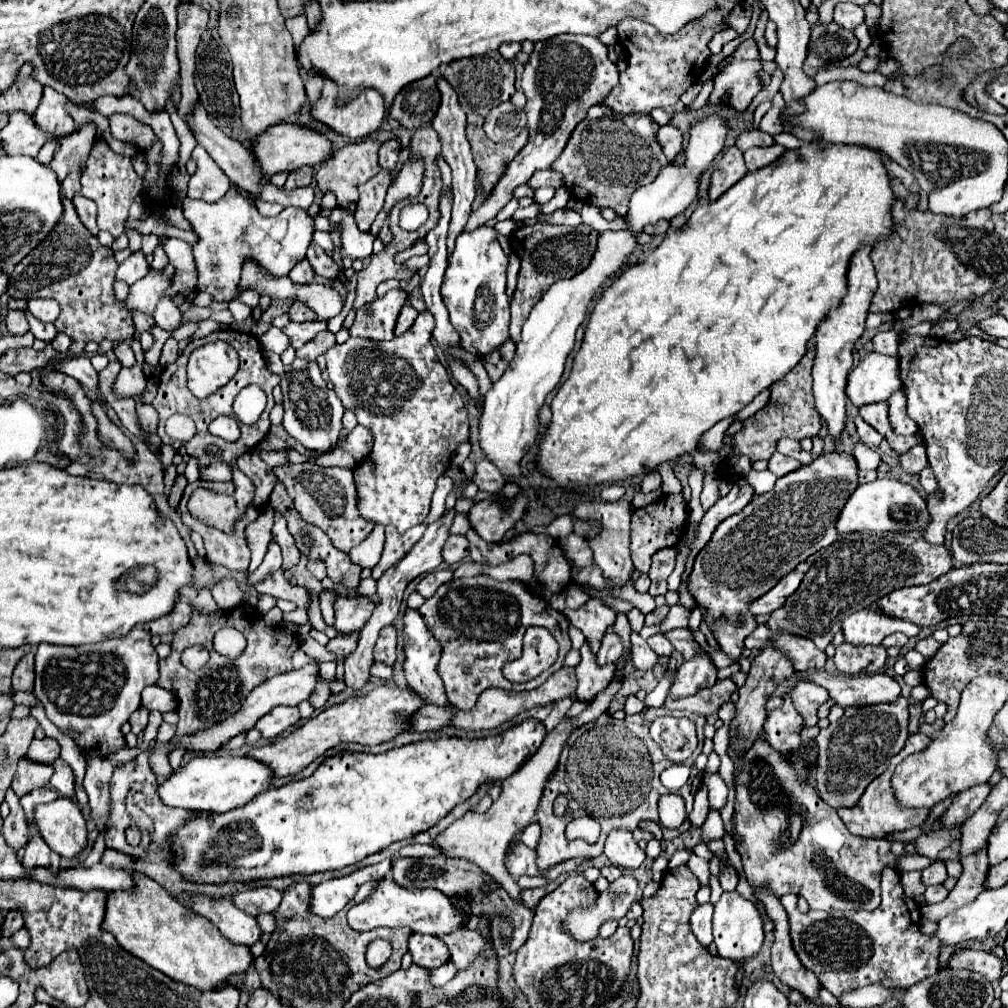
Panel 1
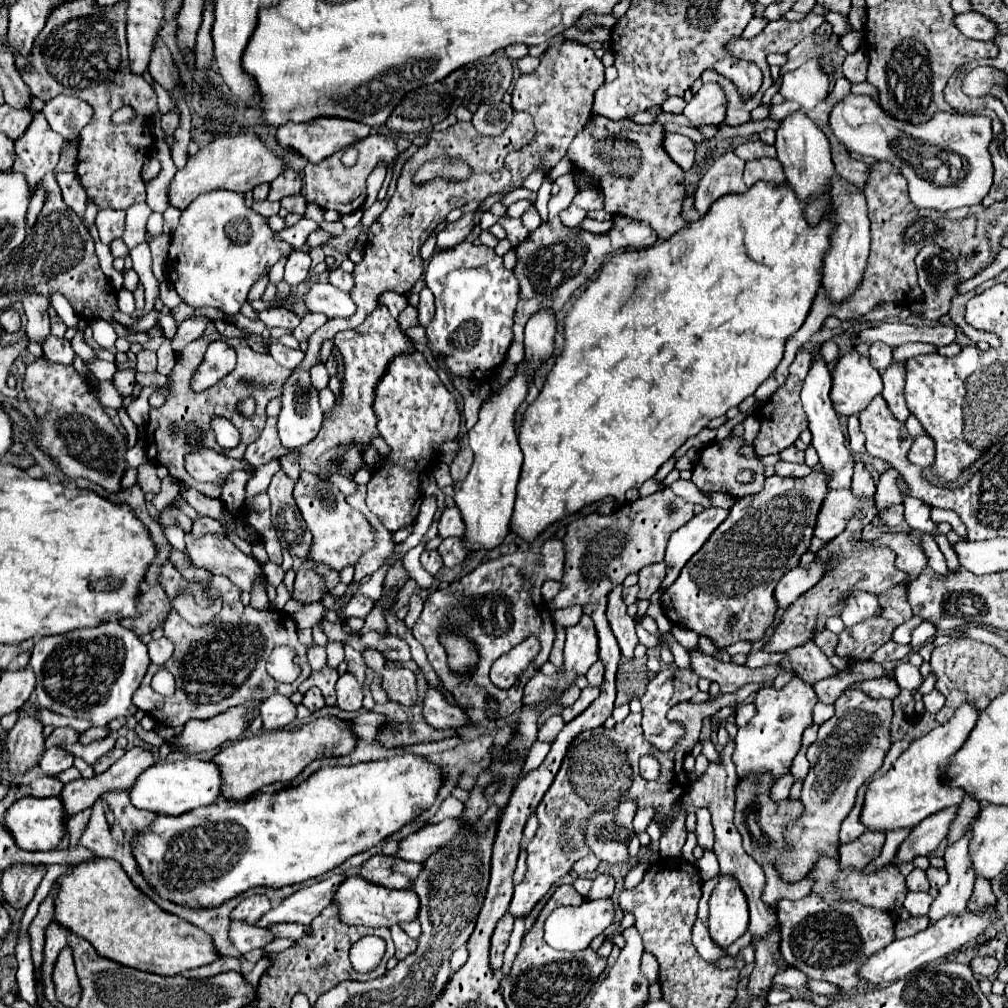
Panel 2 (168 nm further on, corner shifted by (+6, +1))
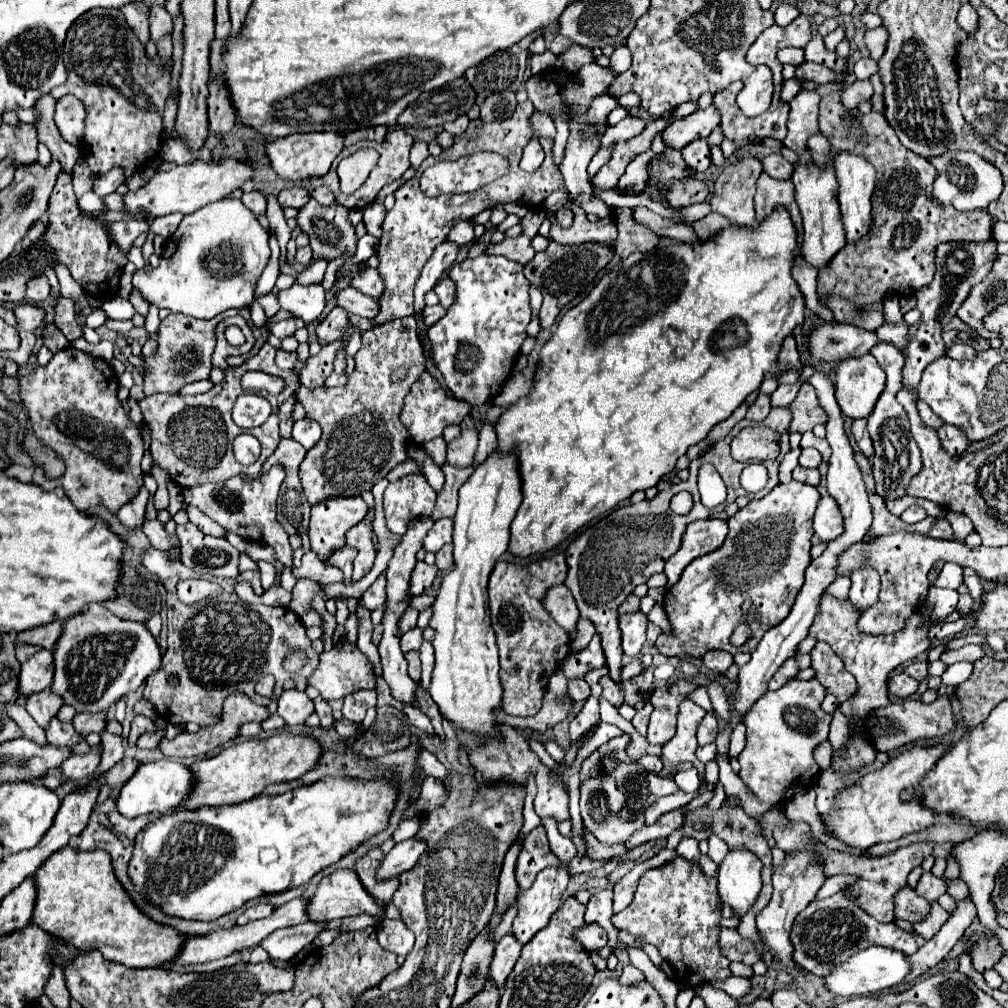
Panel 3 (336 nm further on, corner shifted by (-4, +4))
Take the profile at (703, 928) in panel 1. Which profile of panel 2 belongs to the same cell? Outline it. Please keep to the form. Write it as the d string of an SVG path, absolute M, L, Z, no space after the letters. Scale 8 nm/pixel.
M699 919L693 927L693 945L699 951L699 955L709 963L717 963L719 959L727 957L727 951L723 947L715 947L715 941L711 939L711 935L707 931L707 925Z

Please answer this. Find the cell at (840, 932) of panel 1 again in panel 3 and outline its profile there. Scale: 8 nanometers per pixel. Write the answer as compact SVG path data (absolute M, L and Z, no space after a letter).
M847 888L839 890L837 894L823 898L823 900L813 900L797 918L791 930L791 942L795 948L793 960L803 966L805 970L809 970L815 976L827 976L829 972L833 972L833 968L837 964L843 964L849 956L853 956L859 950L869 948L871 944L879 944L879 946L887 946L887 948L897 948L903 950L905 954L915 954L917 952L917 944L913 940L913 936L901 928L897 928L893 922L883 924L877 922L871 914L867 914L857 900L853 900L851 896L847 896L845 892Z

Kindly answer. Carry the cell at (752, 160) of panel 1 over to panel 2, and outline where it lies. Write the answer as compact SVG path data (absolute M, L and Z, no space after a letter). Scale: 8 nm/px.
M755 159L745 165L743 181L747 187L753 187L757 181L765 181L771 185L785 185L785 175L779 159Z

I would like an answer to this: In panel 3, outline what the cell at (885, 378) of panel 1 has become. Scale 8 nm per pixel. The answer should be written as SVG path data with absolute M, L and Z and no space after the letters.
M873 354L841 360L835 378L835 396L845 416L853 420L867 418L883 390L885 372Z

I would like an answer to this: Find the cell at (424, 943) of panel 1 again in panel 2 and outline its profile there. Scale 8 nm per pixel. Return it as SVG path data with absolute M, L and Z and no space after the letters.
M391 927L389 931L391 931L391 939L393 939L393 943L395 943L395 957L397 957L399 961L405 959L409 953L415 951L417 941L411 939L411 937L407 937L401 927Z

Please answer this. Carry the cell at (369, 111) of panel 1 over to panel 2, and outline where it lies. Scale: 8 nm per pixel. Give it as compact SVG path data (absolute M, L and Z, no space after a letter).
M321 117L321 119L313 119L311 123L285 123L277 129L275 139L279 143L279 147L283 149L293 149L295 153L299 153L303 159L307 159L309 163L319 163L325 157L355 145L359 139L365 139L369 135L369 127L365 123L357 123L357 121L349 121L349 119L331 119L331 117Z

